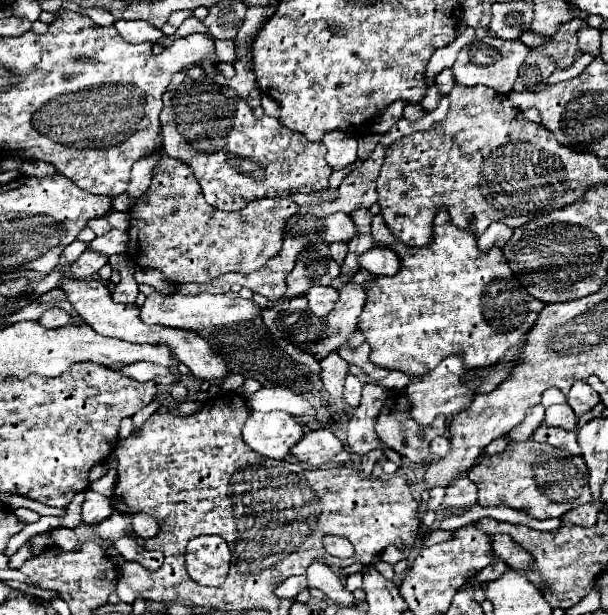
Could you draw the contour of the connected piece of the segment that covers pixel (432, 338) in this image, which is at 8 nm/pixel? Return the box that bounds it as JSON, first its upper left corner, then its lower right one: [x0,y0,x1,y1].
[358,209,544,377]

